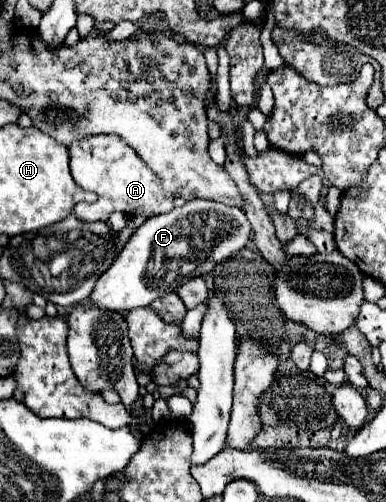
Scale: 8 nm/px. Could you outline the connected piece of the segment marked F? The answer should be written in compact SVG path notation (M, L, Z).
M192 199L168 213L148 217L128 239L114 263L98 277L92 301L110 311L148 307L154 299L176 291L194 277L206 277L212 269L236 255L250 241L250 223L242 209L210 199Z

